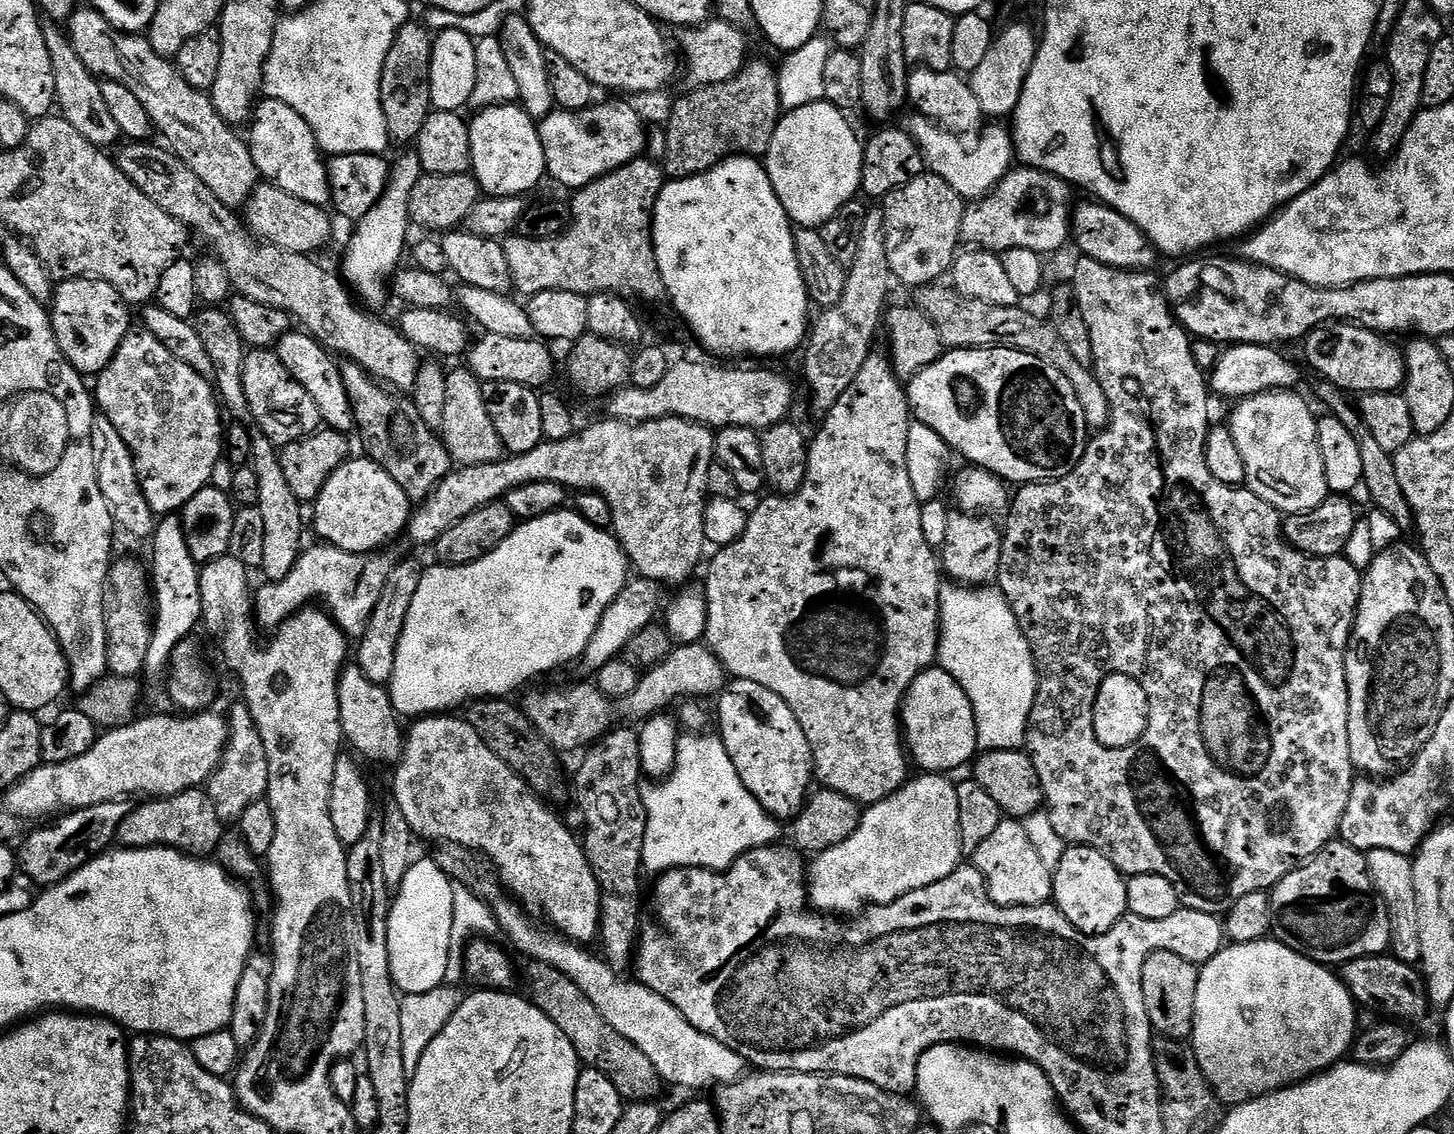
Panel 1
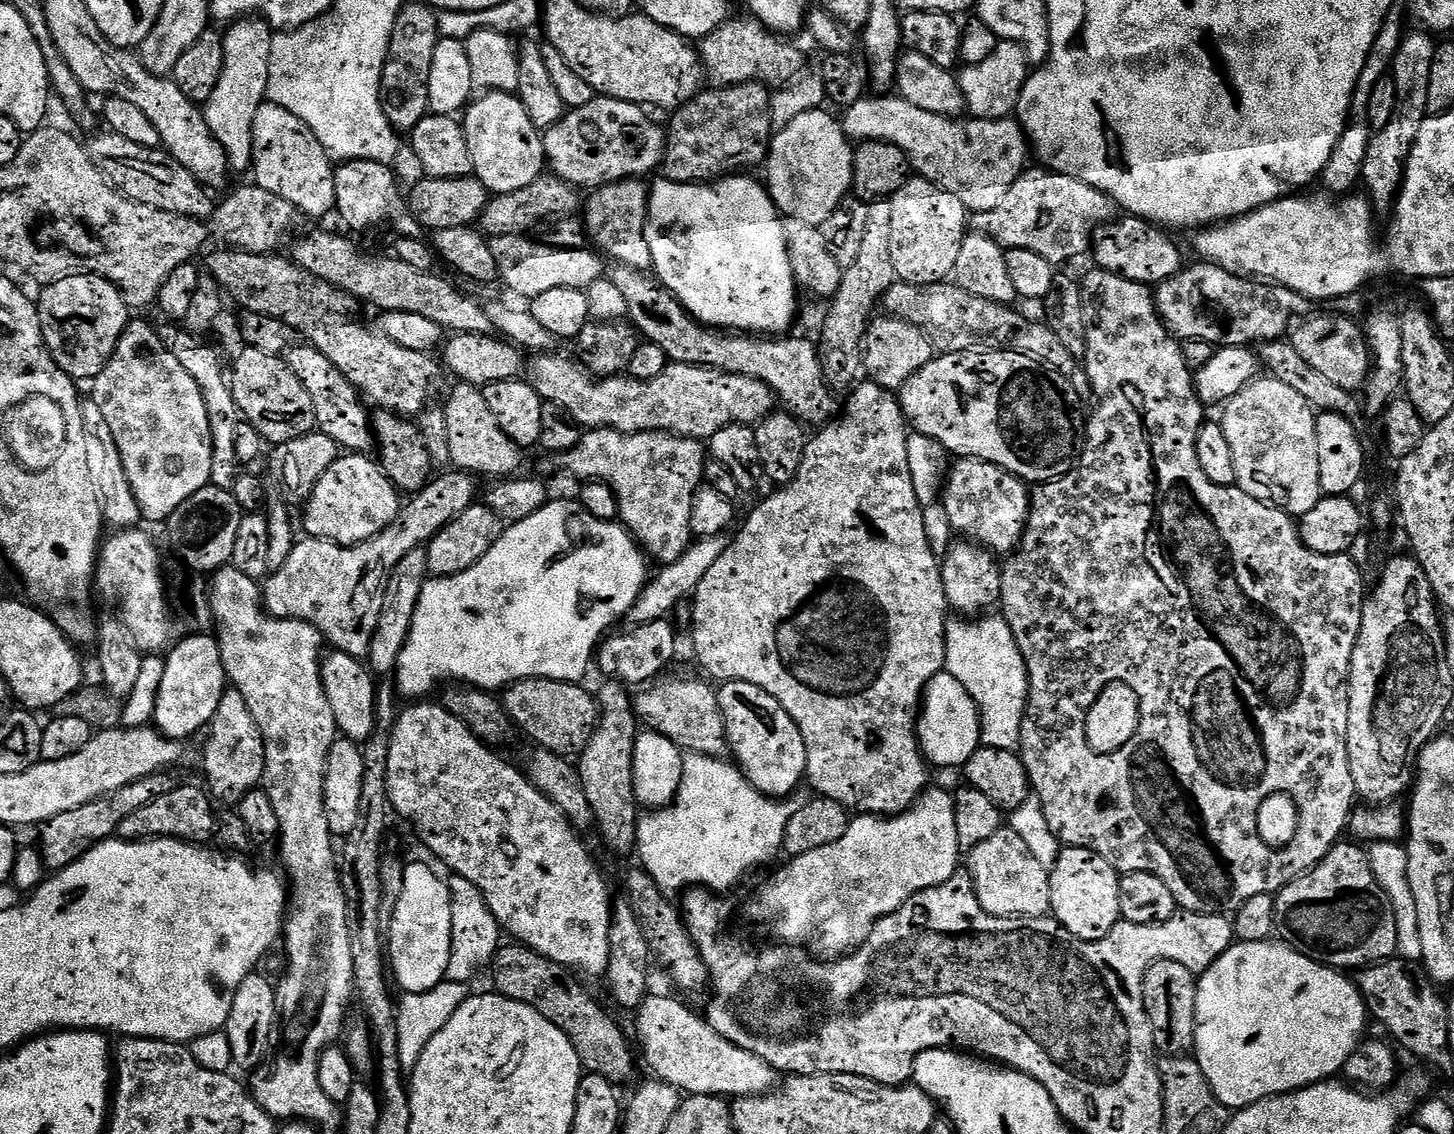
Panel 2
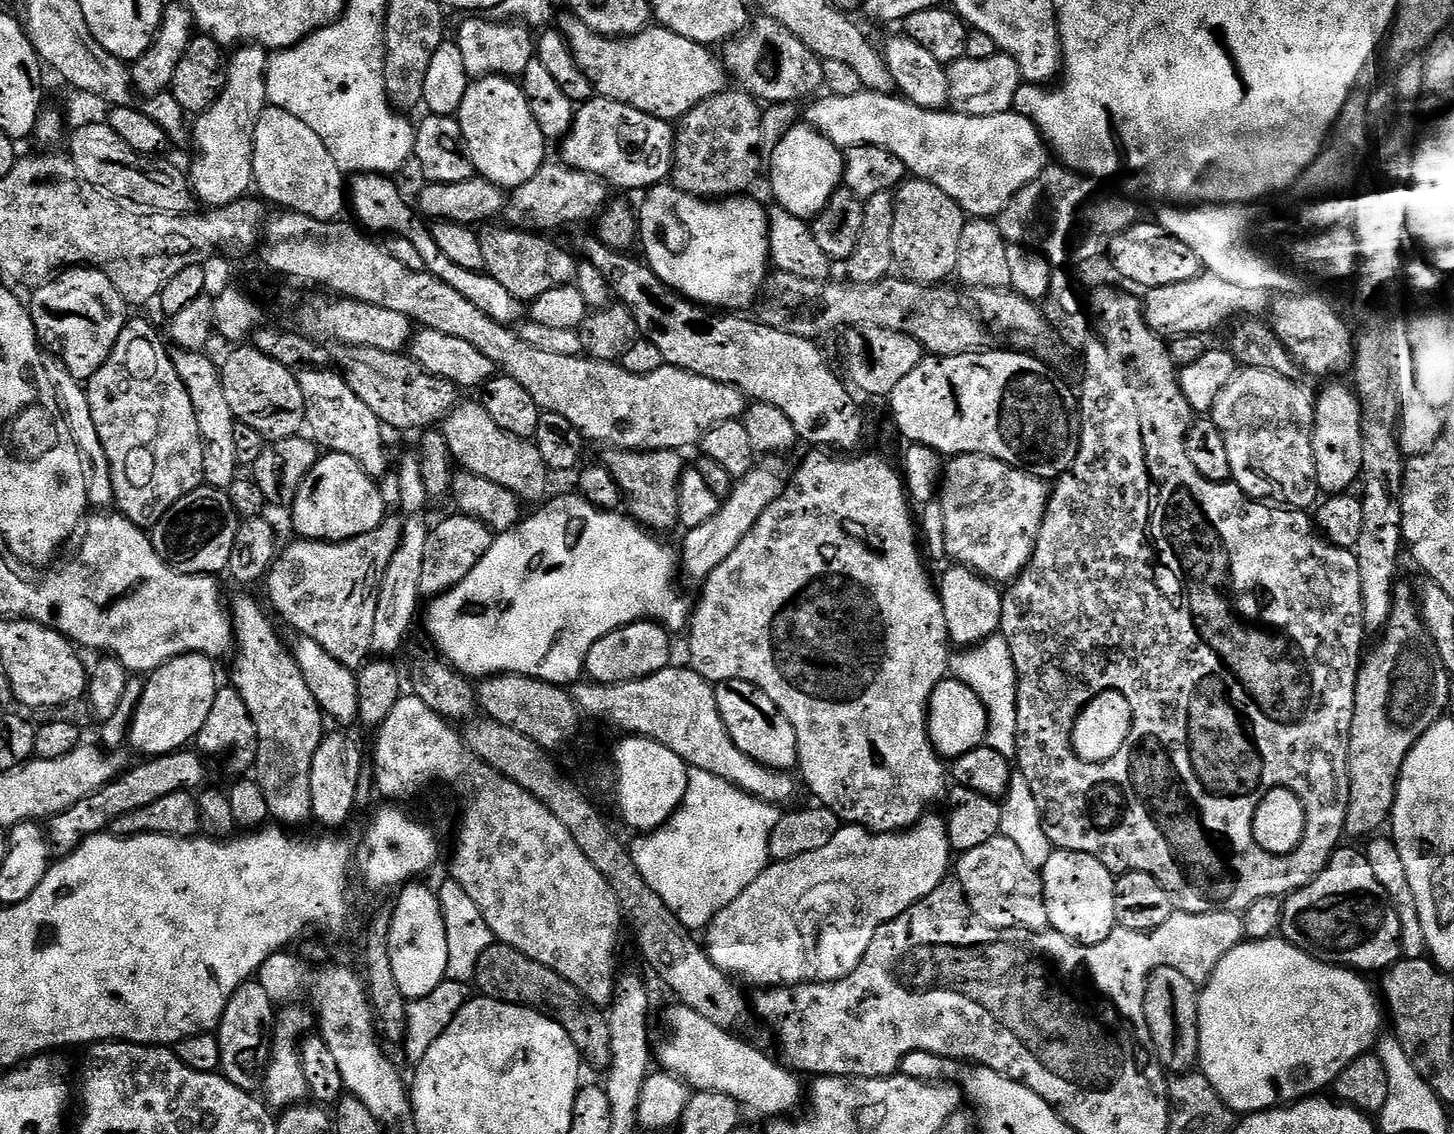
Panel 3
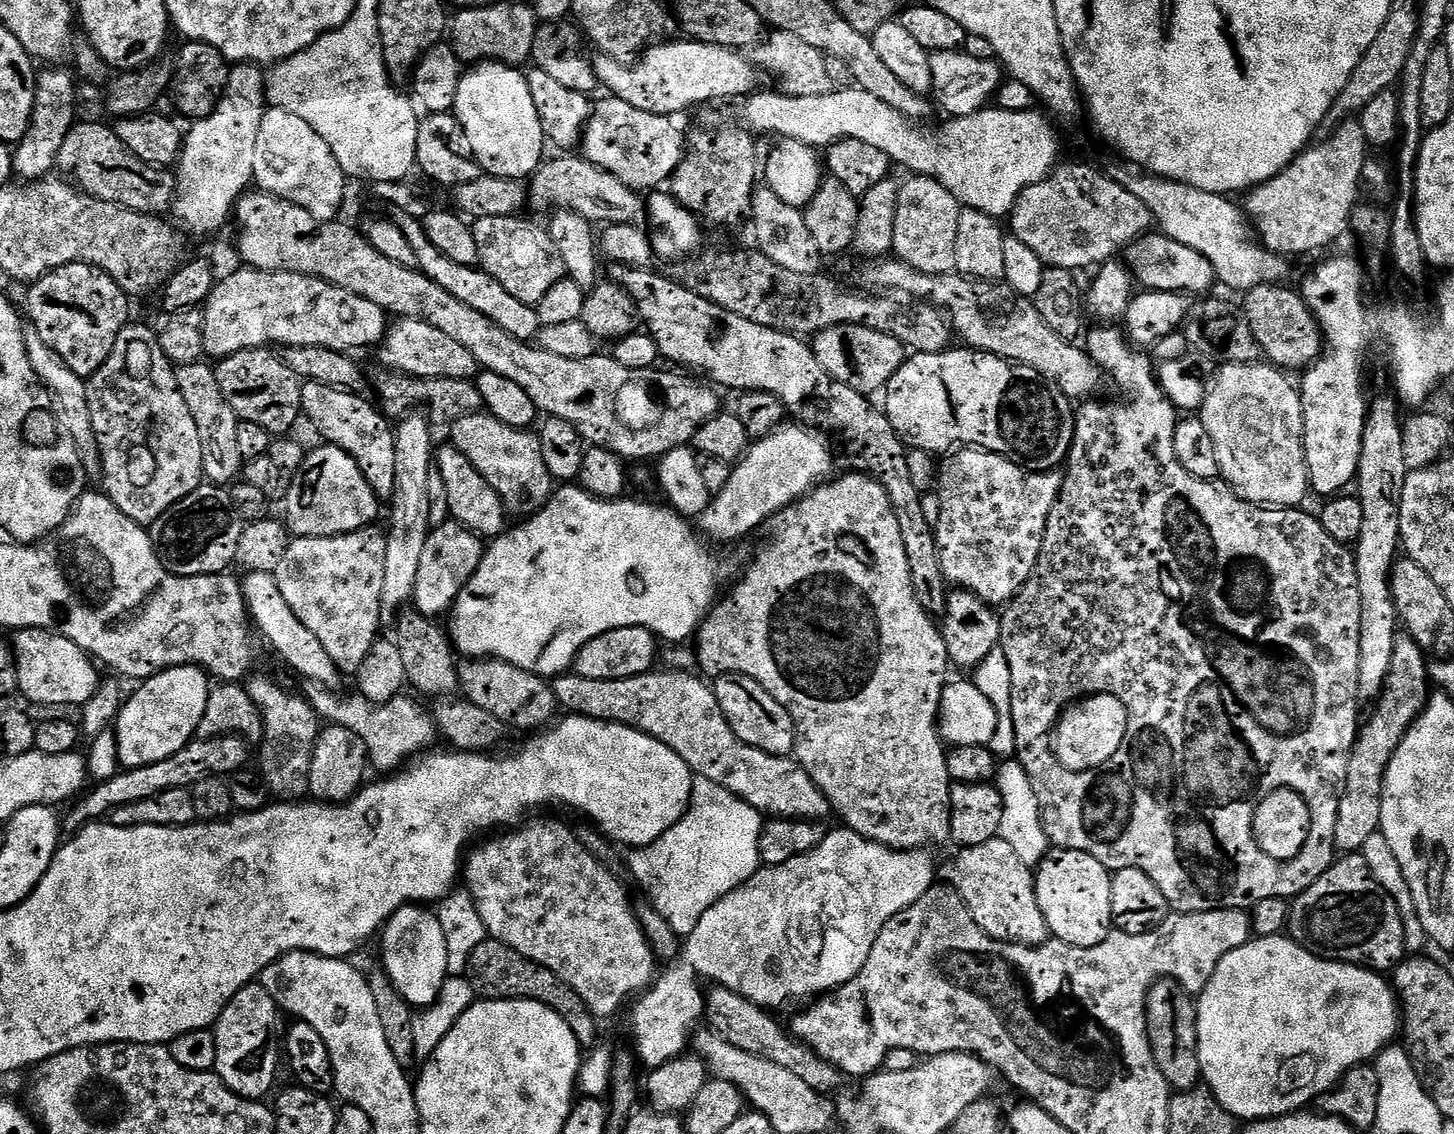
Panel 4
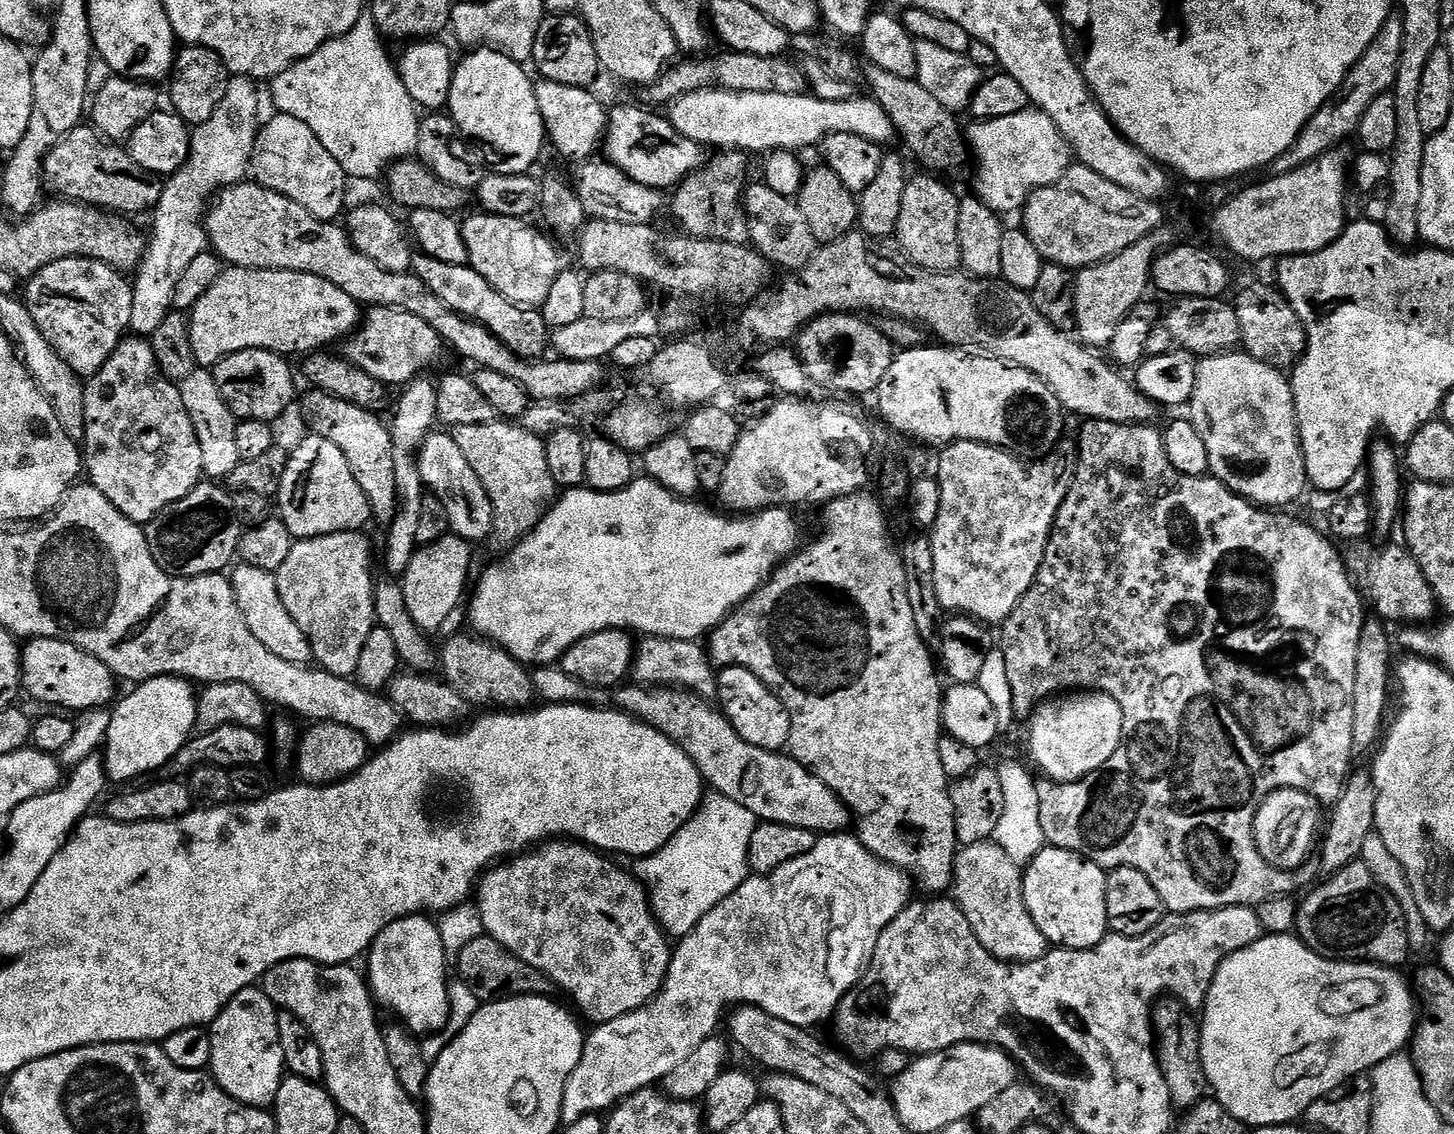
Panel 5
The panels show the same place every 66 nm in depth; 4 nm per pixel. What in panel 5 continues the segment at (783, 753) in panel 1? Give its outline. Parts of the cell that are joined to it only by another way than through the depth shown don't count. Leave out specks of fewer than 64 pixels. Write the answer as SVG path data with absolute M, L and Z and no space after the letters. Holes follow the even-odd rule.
M721 668L716 678L716 696L724 717L750 746L778 752L787 749L790 714L786 706L748 668Z

